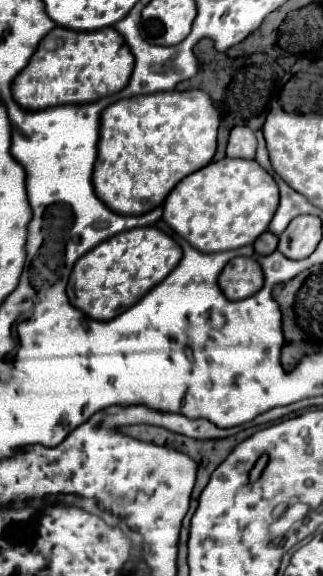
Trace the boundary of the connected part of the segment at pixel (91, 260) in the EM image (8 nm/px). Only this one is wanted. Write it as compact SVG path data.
M137 227L113 235L75 263L67 285L69 301L87 317L109 321L133 307L147 291L161 283L175 269L181 255L181 247L157 227Z

